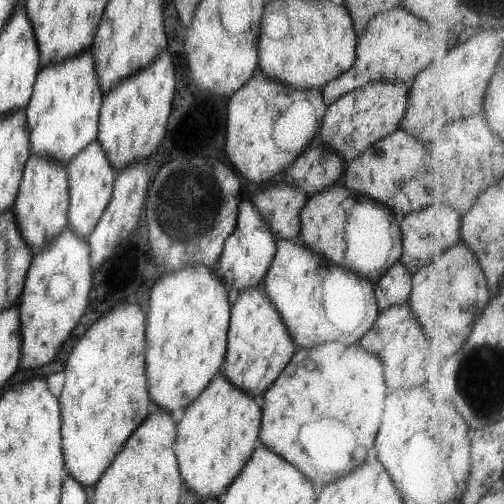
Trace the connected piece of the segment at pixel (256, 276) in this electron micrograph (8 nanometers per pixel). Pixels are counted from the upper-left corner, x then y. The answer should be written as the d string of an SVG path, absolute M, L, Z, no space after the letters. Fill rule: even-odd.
M241 199L236 230L226 239L222 256L217 262L214 272L224 282L226 290L230 293L230 304L234 302L235 295L248 288L256 288L265 277L266 271L277 251L277 242L270 230L270 226L264 222L262 214L256 210L256 206L250 200Z

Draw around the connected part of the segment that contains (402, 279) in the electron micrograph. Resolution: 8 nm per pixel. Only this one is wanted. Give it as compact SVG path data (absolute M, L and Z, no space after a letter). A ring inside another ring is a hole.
M397 260L390 270L374 283L378 314L394 306L409 304L411 283L411 274L402 261Z

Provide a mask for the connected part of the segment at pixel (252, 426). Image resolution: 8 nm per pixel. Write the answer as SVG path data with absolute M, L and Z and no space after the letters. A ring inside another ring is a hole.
M218 373L202 394L184 409L184 416L176 424L175 451L180 474L188 490L198 498L219 498L232 484L232 478L248 462L259 442L263 396L252 396L228 382Z

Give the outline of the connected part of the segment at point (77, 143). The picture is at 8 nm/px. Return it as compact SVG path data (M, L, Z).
M91 49L76 58L42 68L36 77L30 102L26 106L30 154L50 158L60 166L68 166L90 142L98 138L102 90L96 76L96 64Z

